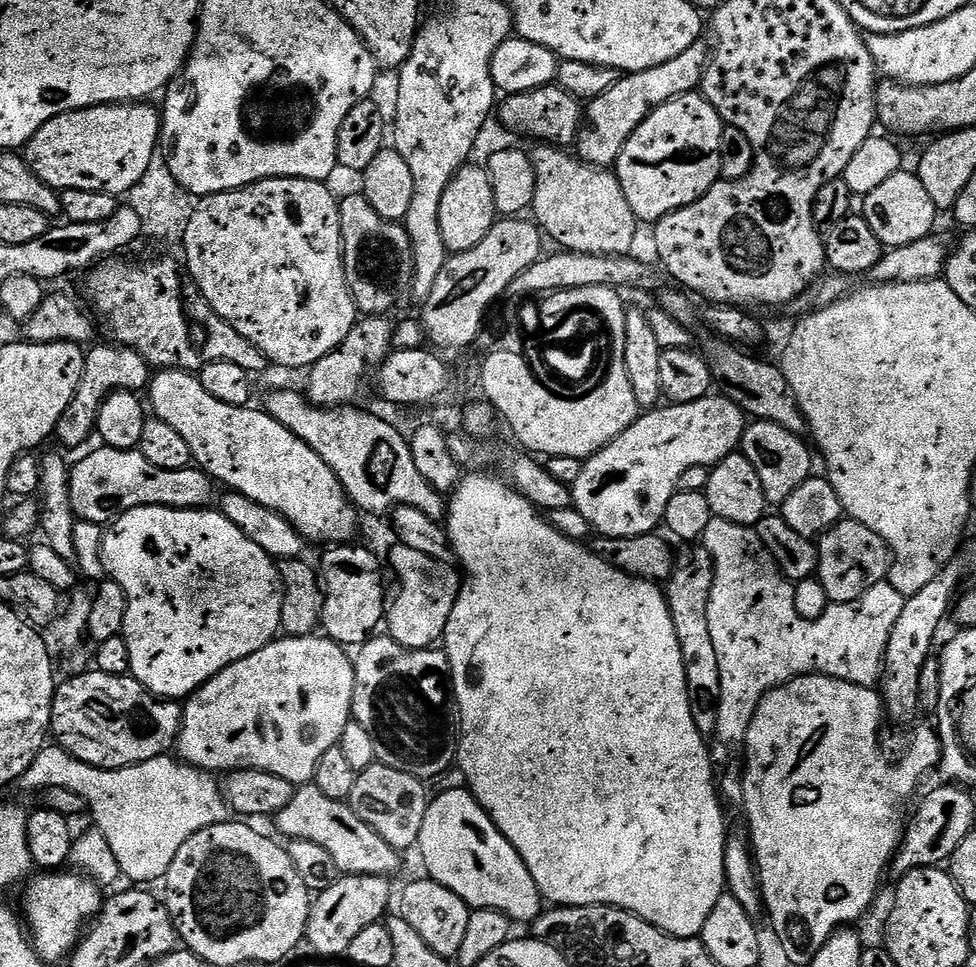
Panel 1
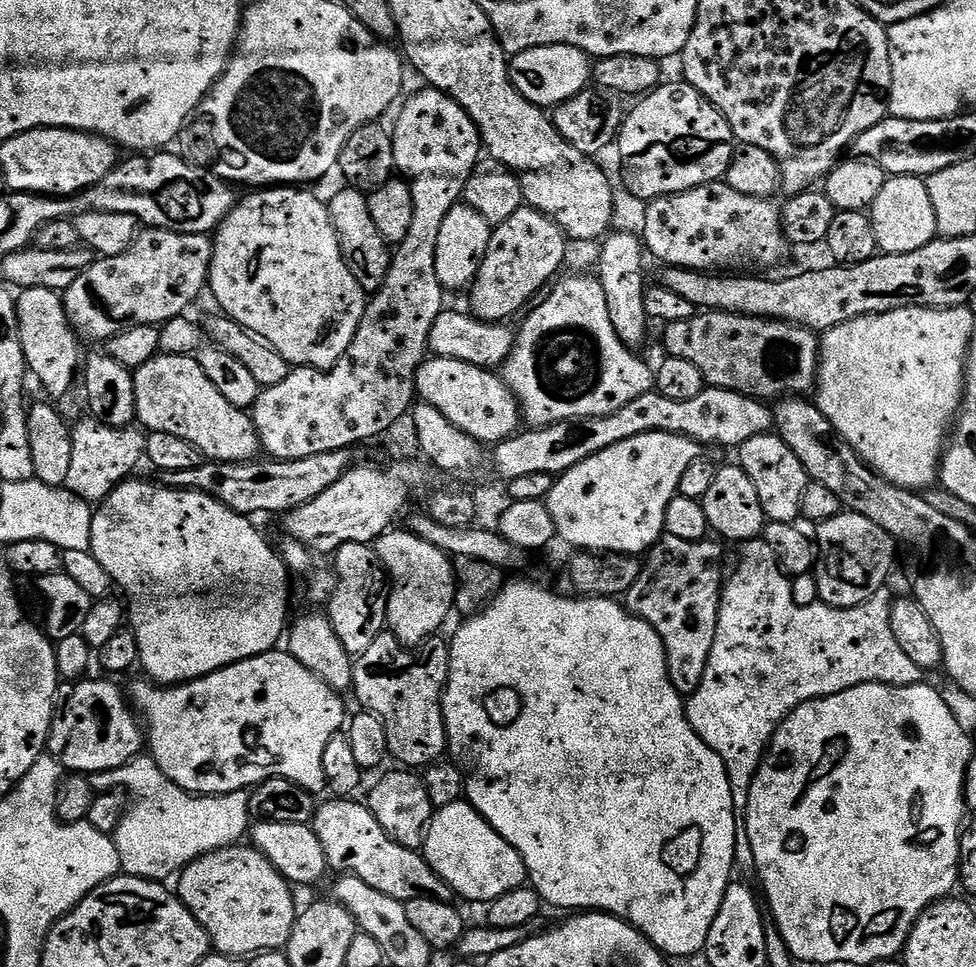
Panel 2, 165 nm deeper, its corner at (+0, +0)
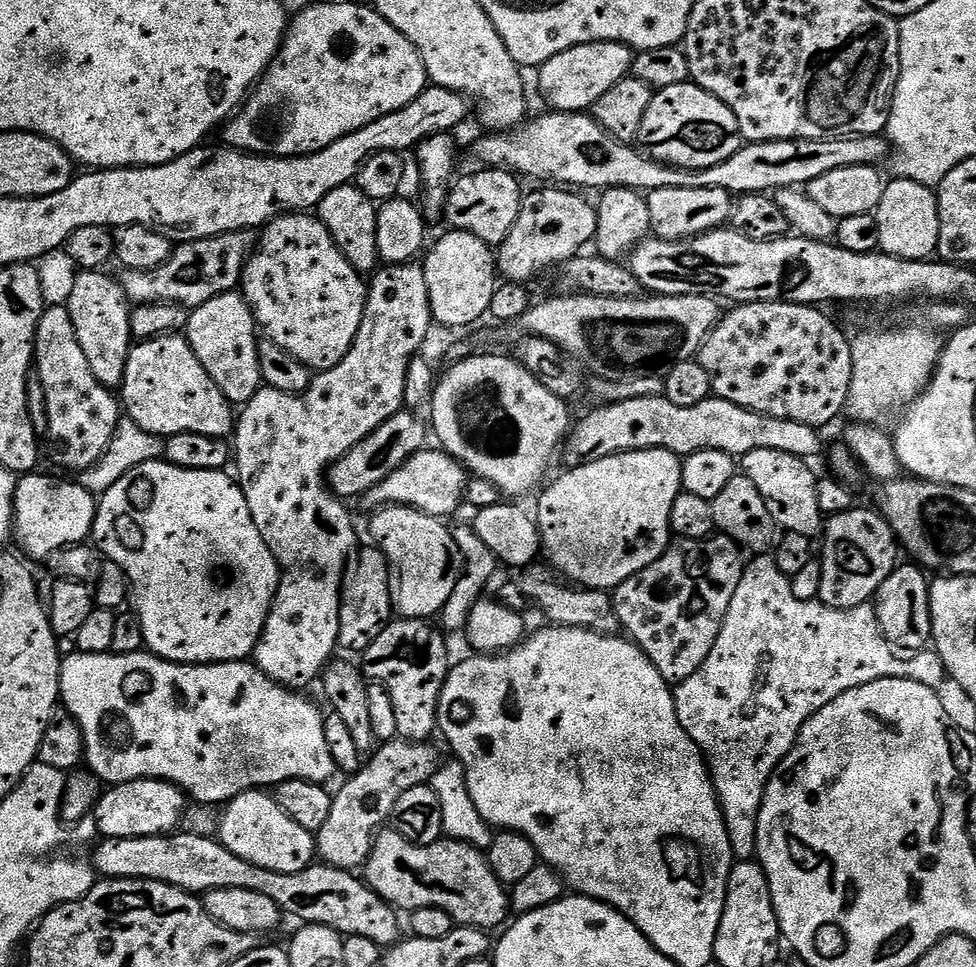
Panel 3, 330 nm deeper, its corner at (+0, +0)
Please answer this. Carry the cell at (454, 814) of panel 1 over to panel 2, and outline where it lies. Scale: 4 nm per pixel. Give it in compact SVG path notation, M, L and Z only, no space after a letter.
M464 798L433 811L428 831L424 833L422 855L457 897L477 900L481 906L502 898L502 894L510 894L510 890L525 887L528 880L528 871L518 850L495 832L478 809Z

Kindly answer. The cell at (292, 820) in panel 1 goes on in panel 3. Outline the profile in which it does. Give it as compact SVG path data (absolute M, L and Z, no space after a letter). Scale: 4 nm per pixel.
M381 830L372 841L362 876L386 903L405 908L408 914L434 906L446 910L457 925L485 930L499 929L510 916L509 889L496 877L487 855L459 840L441 838L433 844L415 844L398 831Z

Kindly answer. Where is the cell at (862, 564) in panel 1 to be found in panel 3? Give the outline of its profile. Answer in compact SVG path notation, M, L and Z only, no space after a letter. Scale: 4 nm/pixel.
M860 506L853 507L850 512L843 512L837 516L827 517L826 523L822 528L822 541L824 540L824 565L820 568L820 588L821 592L818 593L819 599L823 603L828 604L832 608L853 608L854 606L862 606L869 603L875 597L876 591L882 586L882 582L885 582L886 578L890 577L890 574L898 567L898 560L896 560L896 552L898 553L898 541L896 535L892 532L892 527L884 521L884 517L880 515L879 511L871 510L867 512L866 509L860 508Z

